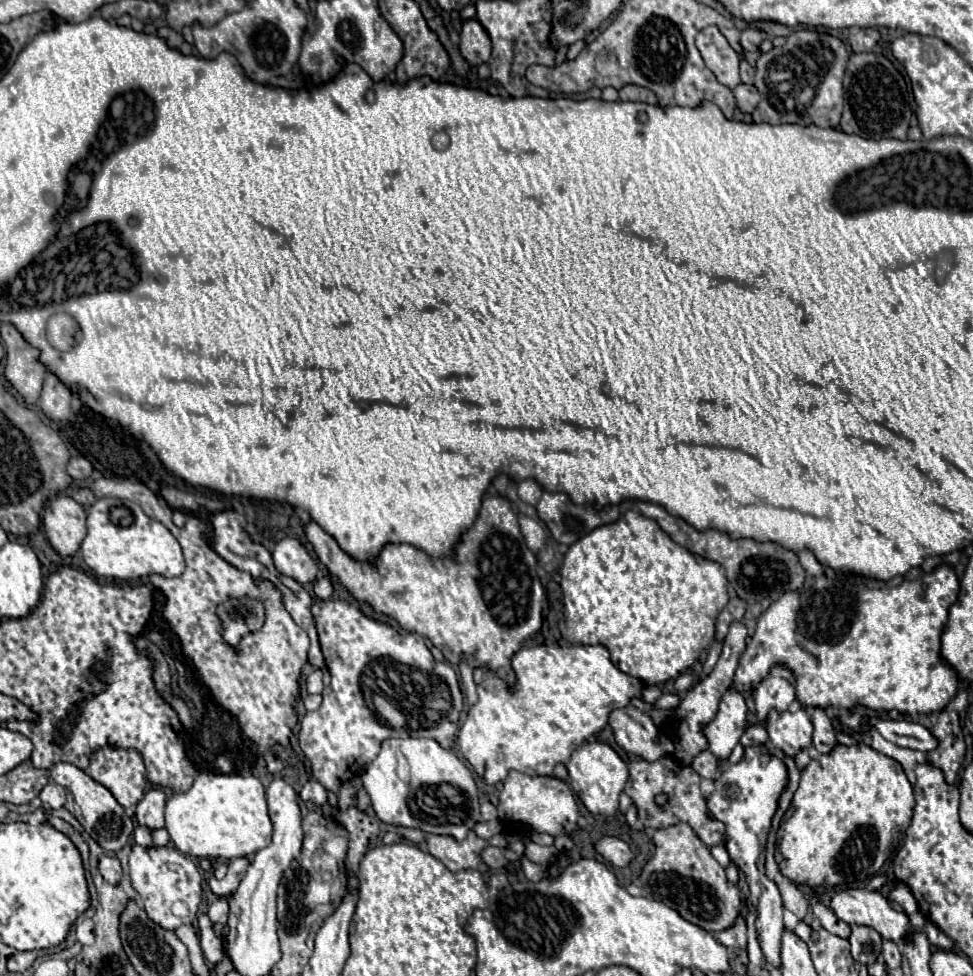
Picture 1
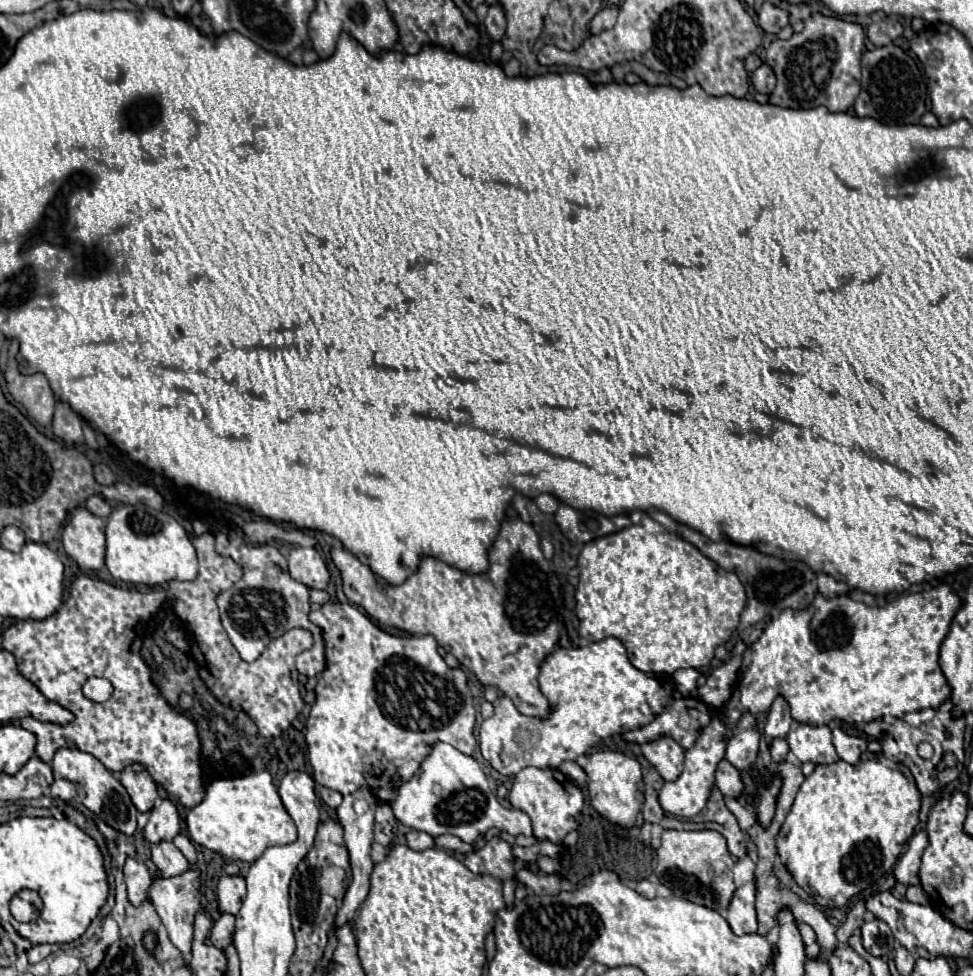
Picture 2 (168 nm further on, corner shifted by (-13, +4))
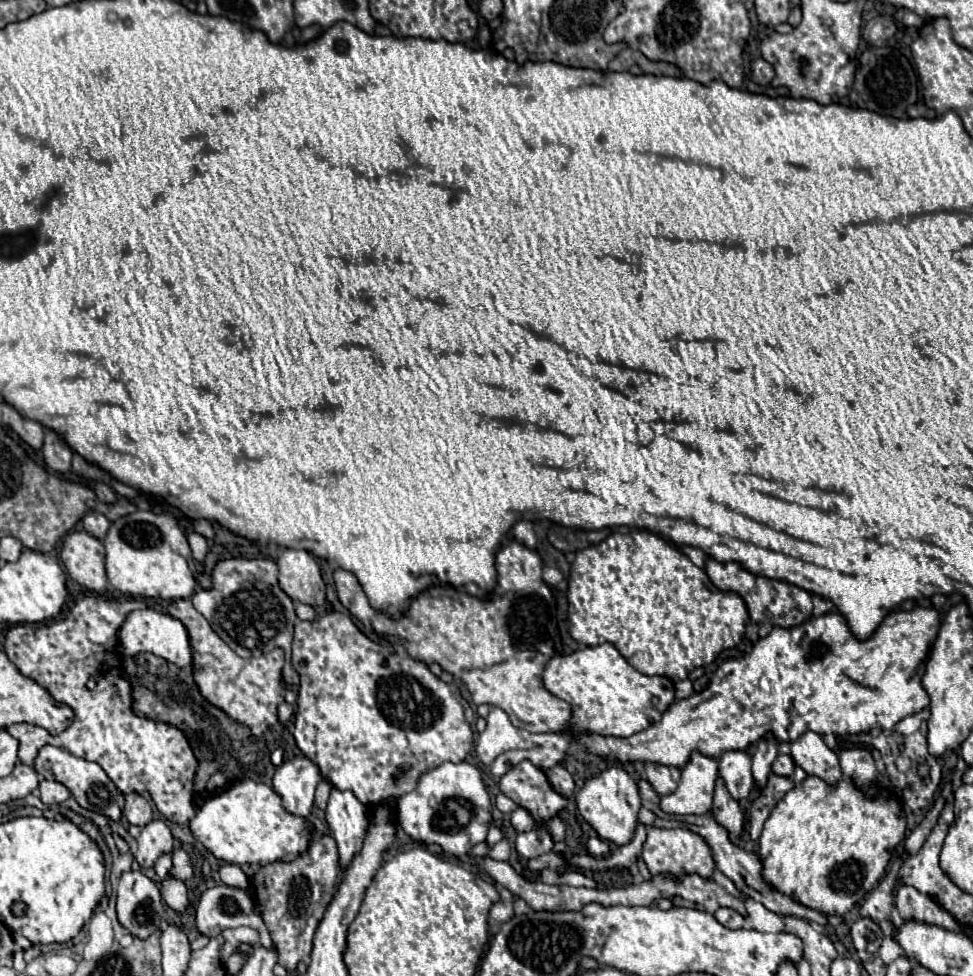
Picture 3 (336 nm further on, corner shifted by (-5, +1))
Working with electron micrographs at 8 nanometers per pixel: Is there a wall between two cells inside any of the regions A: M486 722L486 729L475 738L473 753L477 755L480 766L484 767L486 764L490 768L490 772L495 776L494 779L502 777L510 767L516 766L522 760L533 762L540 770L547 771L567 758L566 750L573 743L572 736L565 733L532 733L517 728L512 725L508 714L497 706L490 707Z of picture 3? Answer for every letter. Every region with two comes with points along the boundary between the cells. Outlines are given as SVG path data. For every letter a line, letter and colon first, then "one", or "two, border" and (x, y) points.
A: one

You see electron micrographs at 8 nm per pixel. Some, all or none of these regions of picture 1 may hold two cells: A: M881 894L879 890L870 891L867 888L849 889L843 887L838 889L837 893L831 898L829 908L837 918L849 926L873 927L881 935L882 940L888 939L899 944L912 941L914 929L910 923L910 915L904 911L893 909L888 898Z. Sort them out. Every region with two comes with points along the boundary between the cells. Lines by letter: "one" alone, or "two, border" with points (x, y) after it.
A: one

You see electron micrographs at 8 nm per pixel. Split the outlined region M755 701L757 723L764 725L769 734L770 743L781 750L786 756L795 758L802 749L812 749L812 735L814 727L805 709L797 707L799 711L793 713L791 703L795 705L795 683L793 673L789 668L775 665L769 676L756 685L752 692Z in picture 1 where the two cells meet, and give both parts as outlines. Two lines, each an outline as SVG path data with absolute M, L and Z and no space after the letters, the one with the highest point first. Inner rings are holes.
M775 665L769 676L756 685L752 692L755 701L757 723L764 725L770 711L791 711L791 703L795 705L795 683L789 668Z
M805 709L777 712L770 711L764 723L770 743L786 756L795 758L802 749L812 749L814 727Z

